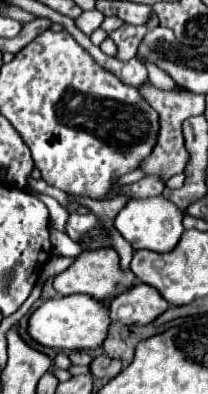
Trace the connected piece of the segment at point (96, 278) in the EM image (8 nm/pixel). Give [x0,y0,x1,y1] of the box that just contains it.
[54,247,136,299]

